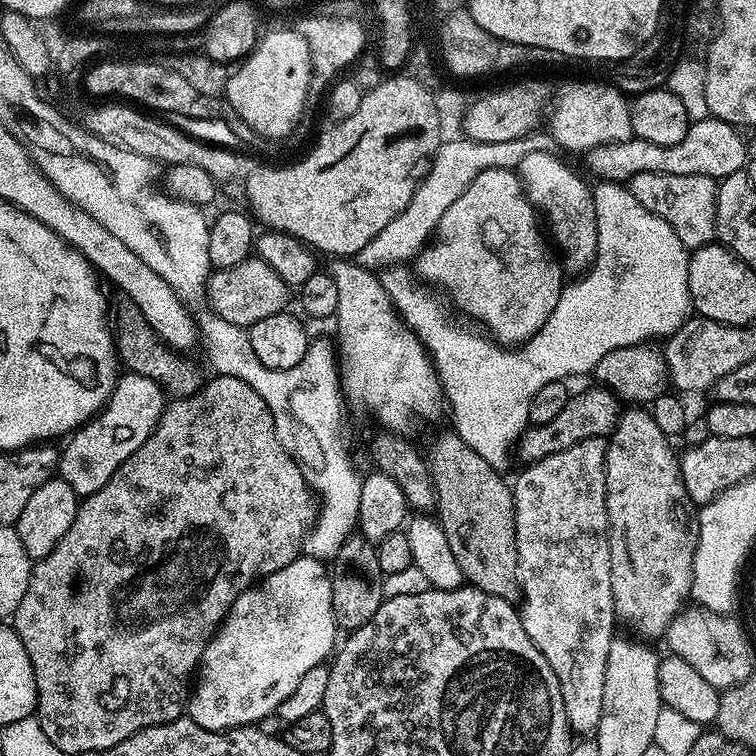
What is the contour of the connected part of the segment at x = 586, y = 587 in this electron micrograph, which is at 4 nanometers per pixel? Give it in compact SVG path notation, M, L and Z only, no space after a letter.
M595 436L594 438L586 438L586 442L578 442L574 446L570 446L570 450L562 450L558 454L550 454L546 458L542 458L538 462L527 465L523 469L524 473L517 478L516 484L512 488L512 499L516 502L516 570L518 573L518 592L524 596L524 605L519 605L518 611L520 621L526 630L526 634L530 634L530 642L534 642L534 646L538 646L538 650L546 658L546 662L550 662L550 670L554 670L554 674L560 683L562 690L562 698L566 706L566 718L568 719L568 727L573 733L586 732L582 734L595 733L599 726L599 719L602 718L603 710L603 687L606 683L606 666L607 655L610 653L610 644L618 625L618 613L616 603L614 602L614 590L610 582L610 546L608 545L608 511L606 510L606 450L608 449L608 441L603 436Z

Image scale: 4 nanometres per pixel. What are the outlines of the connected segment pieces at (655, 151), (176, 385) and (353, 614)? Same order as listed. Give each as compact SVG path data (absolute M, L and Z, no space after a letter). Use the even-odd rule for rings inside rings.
M709 118L689 123L686 138L674 142L674 146L658 146L654 142L630 139L620 144L603 144L591 148L586 154L588 168L604 182L624 182L634 174L661 172L662 174L702 174L713 178L723 178L741 171L750 159L748 148L731 124L724 120Z
M119 290L113 293L113 296L110 296L110 328L114 333L114 351L119 363L127 371L137 372L155 381L165 393L173 397L193 396L202 384L199 374L180 357L183 355L177 354L156 335L146 318L142 318L142 310L134 306L134 298Z
M353 534L346 538L346 542L338 550L338 554L330 561L330 575L332 578L332 605L336 615L337 625L341 629L355 630L378 614L378 606L382 606L386 599L384 592L385 577L378 566L376 544L361 534Z

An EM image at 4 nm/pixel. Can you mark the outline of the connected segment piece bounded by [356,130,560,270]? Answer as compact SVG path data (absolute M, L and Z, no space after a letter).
M537 130L522 138L511 139L507 142L474 143L467 138L459 139L460 140L445 139L441 141L438 150L432 156L431 166L428 168L427 174L417 183L414 198L407 204L406 209L402 210L402 213L394 218L393 222L390 222L376 238L372 238L370 242L362 248L356 257L358 264L364 268L376 270L380 267L385 268L407 263L408 259L411 257L413 259L420 254L421 250L431 239L431 236L435 233L436 226L438 222L441 221L442 215L465 193L465 190L469 188L470 182L472 182L482 170L494 168L511 168L514 170L520 166L527 154L538 152L557 153L560 148L552 134L546 130L544 130L544 132L543 130Z

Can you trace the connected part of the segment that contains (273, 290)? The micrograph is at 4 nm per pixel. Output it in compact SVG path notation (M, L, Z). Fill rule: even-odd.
M249 258L238 262L238 266L217 268L208 274L206 285L206 304L215 315L226 318L226 322L234 322L234 326L245 330L254 322L262 322L262 318L270 318L270 314L278 314L289 307L290 289L266 262L258 258Z

